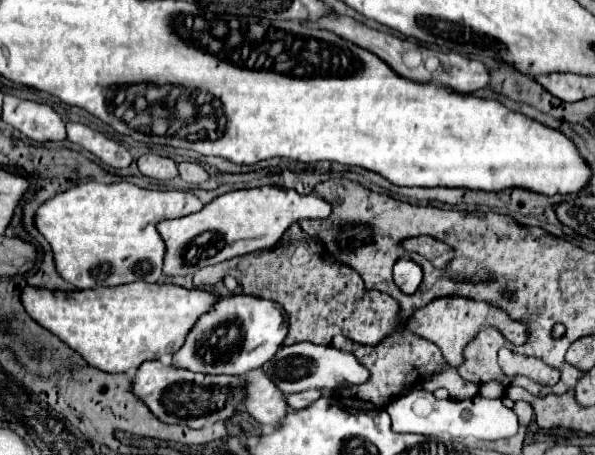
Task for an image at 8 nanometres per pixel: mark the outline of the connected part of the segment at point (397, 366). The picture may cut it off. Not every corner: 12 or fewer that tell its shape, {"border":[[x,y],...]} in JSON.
{"border":[[399,330],[377,346],[339,336],[371,370],[355,398],[385,408],[449,366],[433,342]]}

